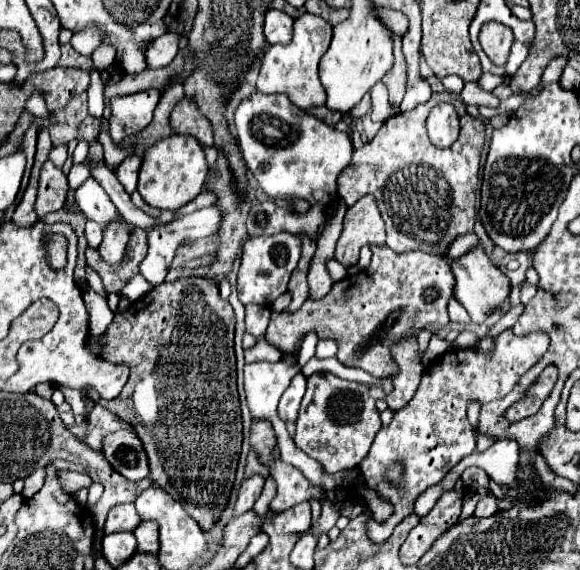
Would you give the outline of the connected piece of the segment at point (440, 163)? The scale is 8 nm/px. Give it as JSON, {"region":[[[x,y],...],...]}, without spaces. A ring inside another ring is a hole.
{"region":[[[441,92],[433,94],[427,104],[421,104],[411,112],[401,112],[385,120],[377,136],[369,144],[353,152],[349,168],[345,168],[345,172],[341,172],[341,176],[337,178],[337,194],[347,202],[347,206],[353,206],[365,194],[375,196],[375,202],[387,226],[387,246],[399,252],[423,250],[427,254],[441,256],[453,238],[471,232],[475,224],[475,194],[479,188],[479,164],[485,140],[485,126],[479,118],[469,116],[465,108],[459,108],[459,114],[463,114],[463,126],[457,142],[443,150],[435,148],[427,136],[425,120],[429,110],[441,100],[447,100],[451,104],[457,102],[455,98],[451,98],[449,92]]]}

